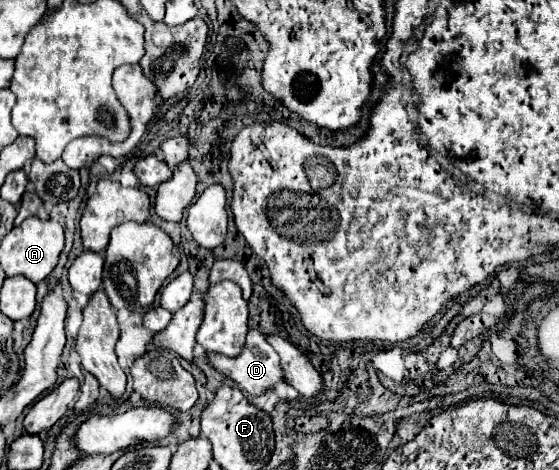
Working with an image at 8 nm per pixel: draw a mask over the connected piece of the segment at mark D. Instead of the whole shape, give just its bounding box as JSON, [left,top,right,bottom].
[208,328,286,396]

